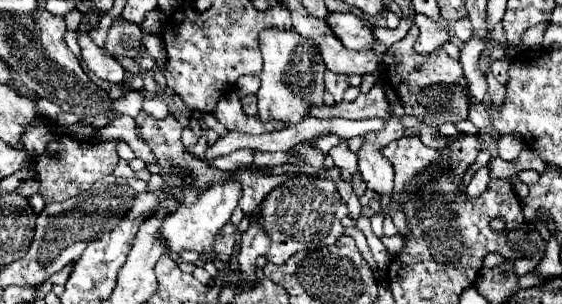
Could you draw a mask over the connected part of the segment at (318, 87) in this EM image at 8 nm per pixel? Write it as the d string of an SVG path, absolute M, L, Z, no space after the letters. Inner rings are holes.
M263 30L259 34L259 48L263 54L261 88L257 92L261 122L281 122L285 126L297 126L313 106L323 106L323 58L315 50L313 42L295 34L293 30Z

